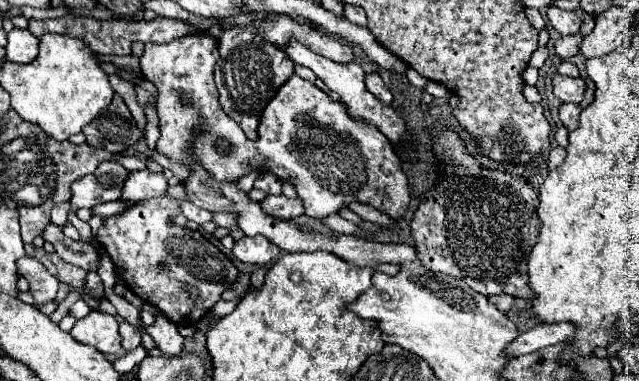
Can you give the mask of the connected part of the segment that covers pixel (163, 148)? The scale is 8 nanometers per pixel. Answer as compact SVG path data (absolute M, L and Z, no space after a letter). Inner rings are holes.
M205 32L193 34L193 36L183 36L177 38L169 44L145 44L143 56L139 58L141 74L153 82L159 90L159 100L157 100L157 112L159 112L159 130L161 138L157 140L157 150L165 154L167 158L181 162L181 164L199 164L203 166L215 180L239 180L241 176L247 174L249 168L259 166L263 170L269 170L277 174L281 180L291 182L297 188L299 198L305 204L305 214L311 218L325 218L329 214L337 214L341 208L349 206L351 202L361 202L377 208L379 212L389 214L391 218L403 218L407 204L411 202L409 190L407 190L407 176L401 172L401 162L399 156L393 152L393 146L385 136L377 130L371 128L369 124L351 120L343 108L343 104L333 102L325 92L321 92L315 84L299 78L293 74L275 94L275 98L267 104L261 116L259 124L259 140L251 142L243 136L243 130L239 130L237 123L229 118L219 104L219 94L213 82L213 66L219 60L219 50L217 50L217 40L207 36ZM179 92L187 92L191 96L191 104L183 106L179 102ZM201 122L207 126L203 128L203 134L193 138L193 126L201 126ZM225 140L227 142L227 152L217 150L217 142Z

